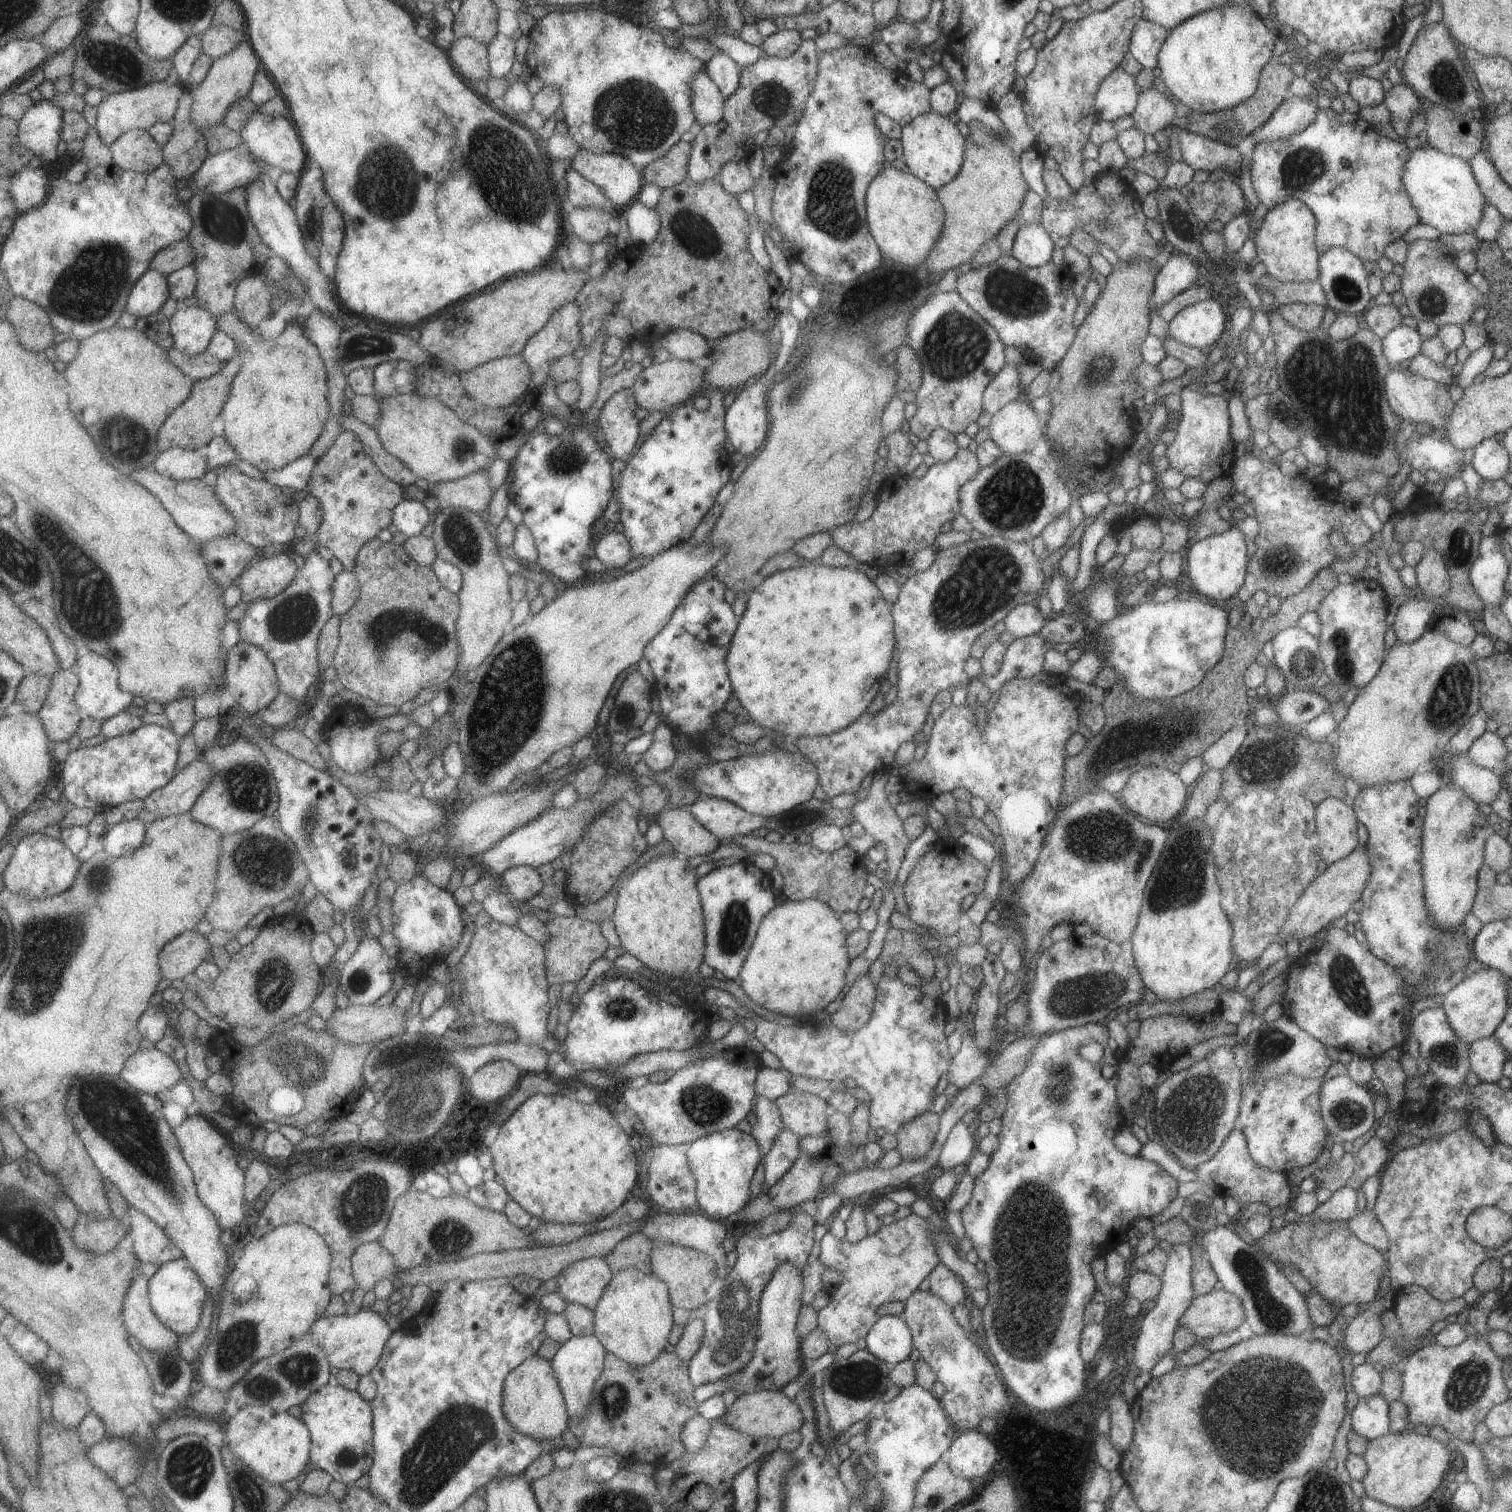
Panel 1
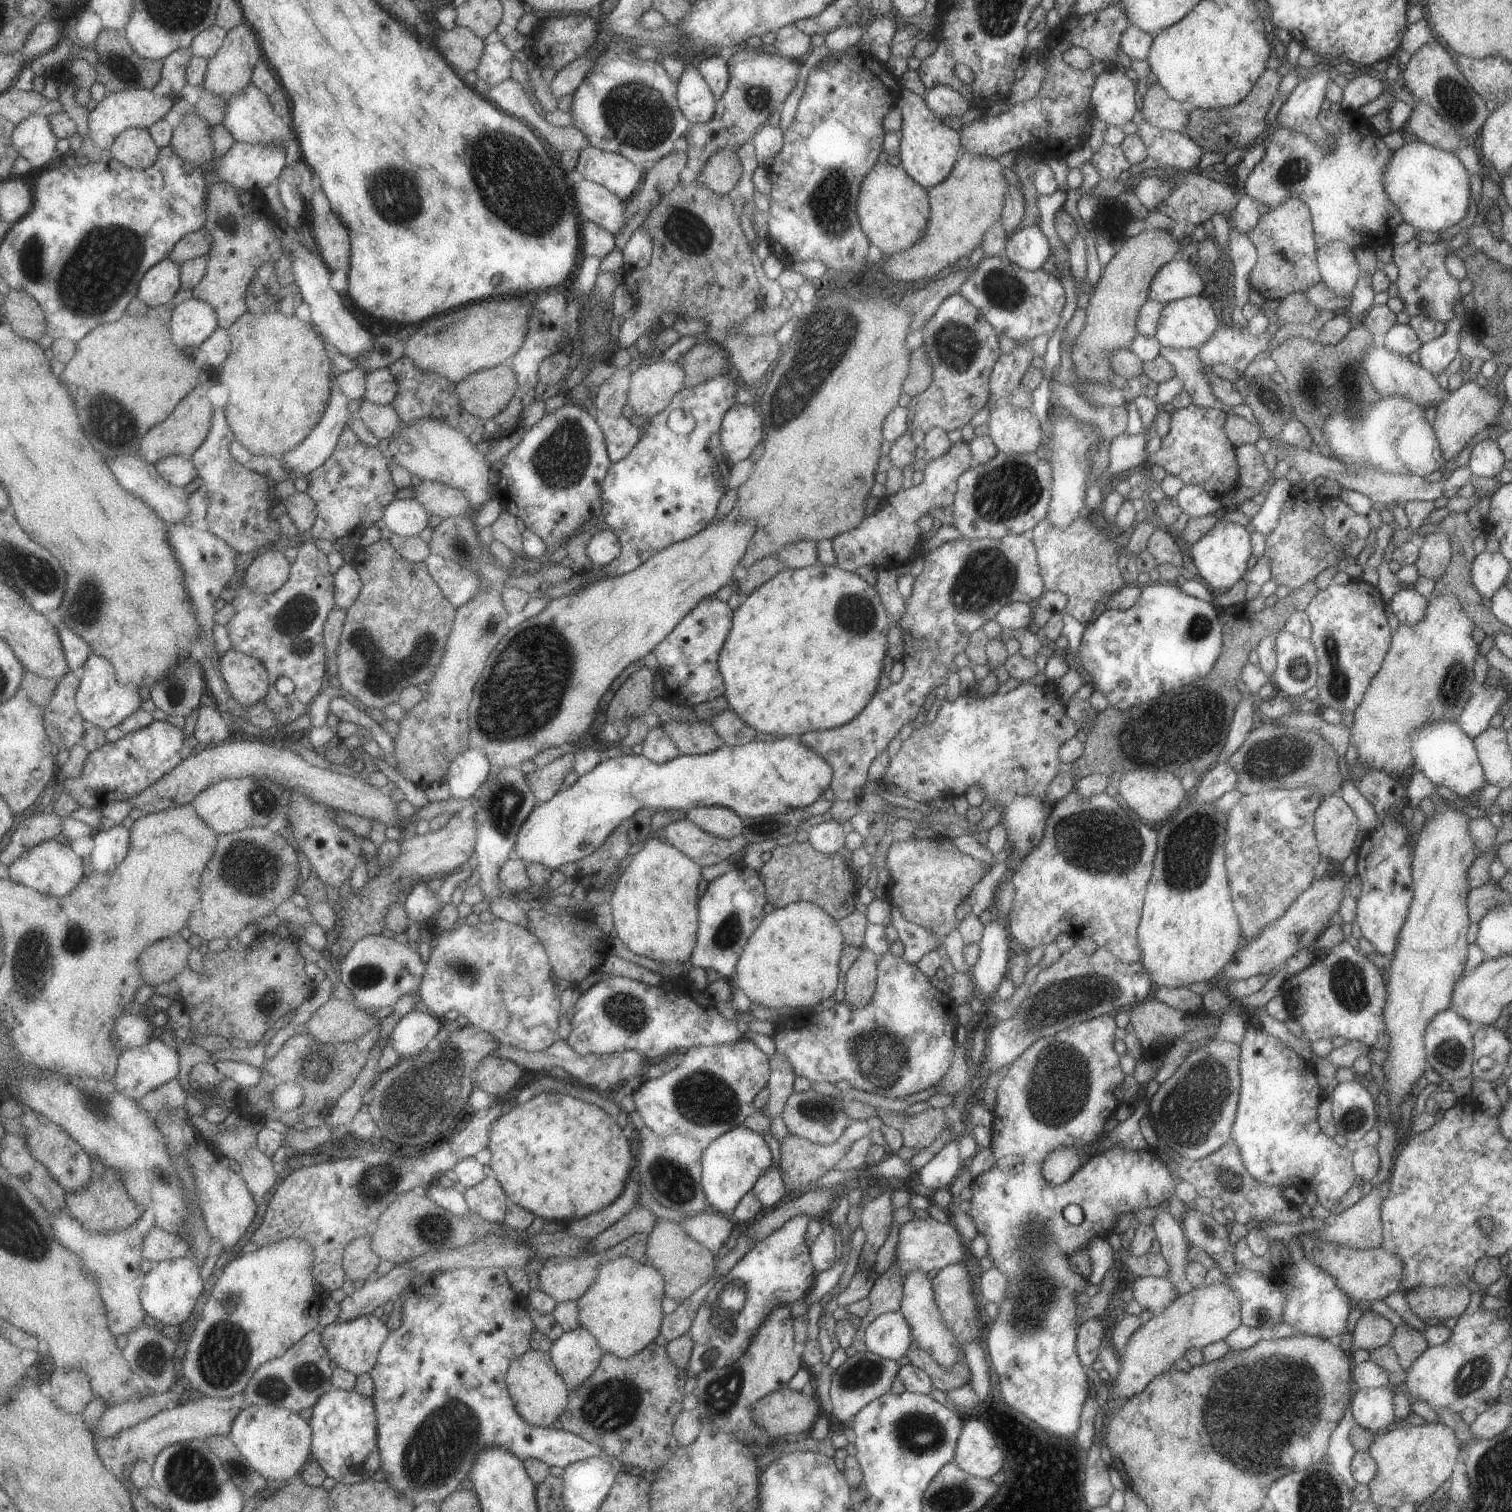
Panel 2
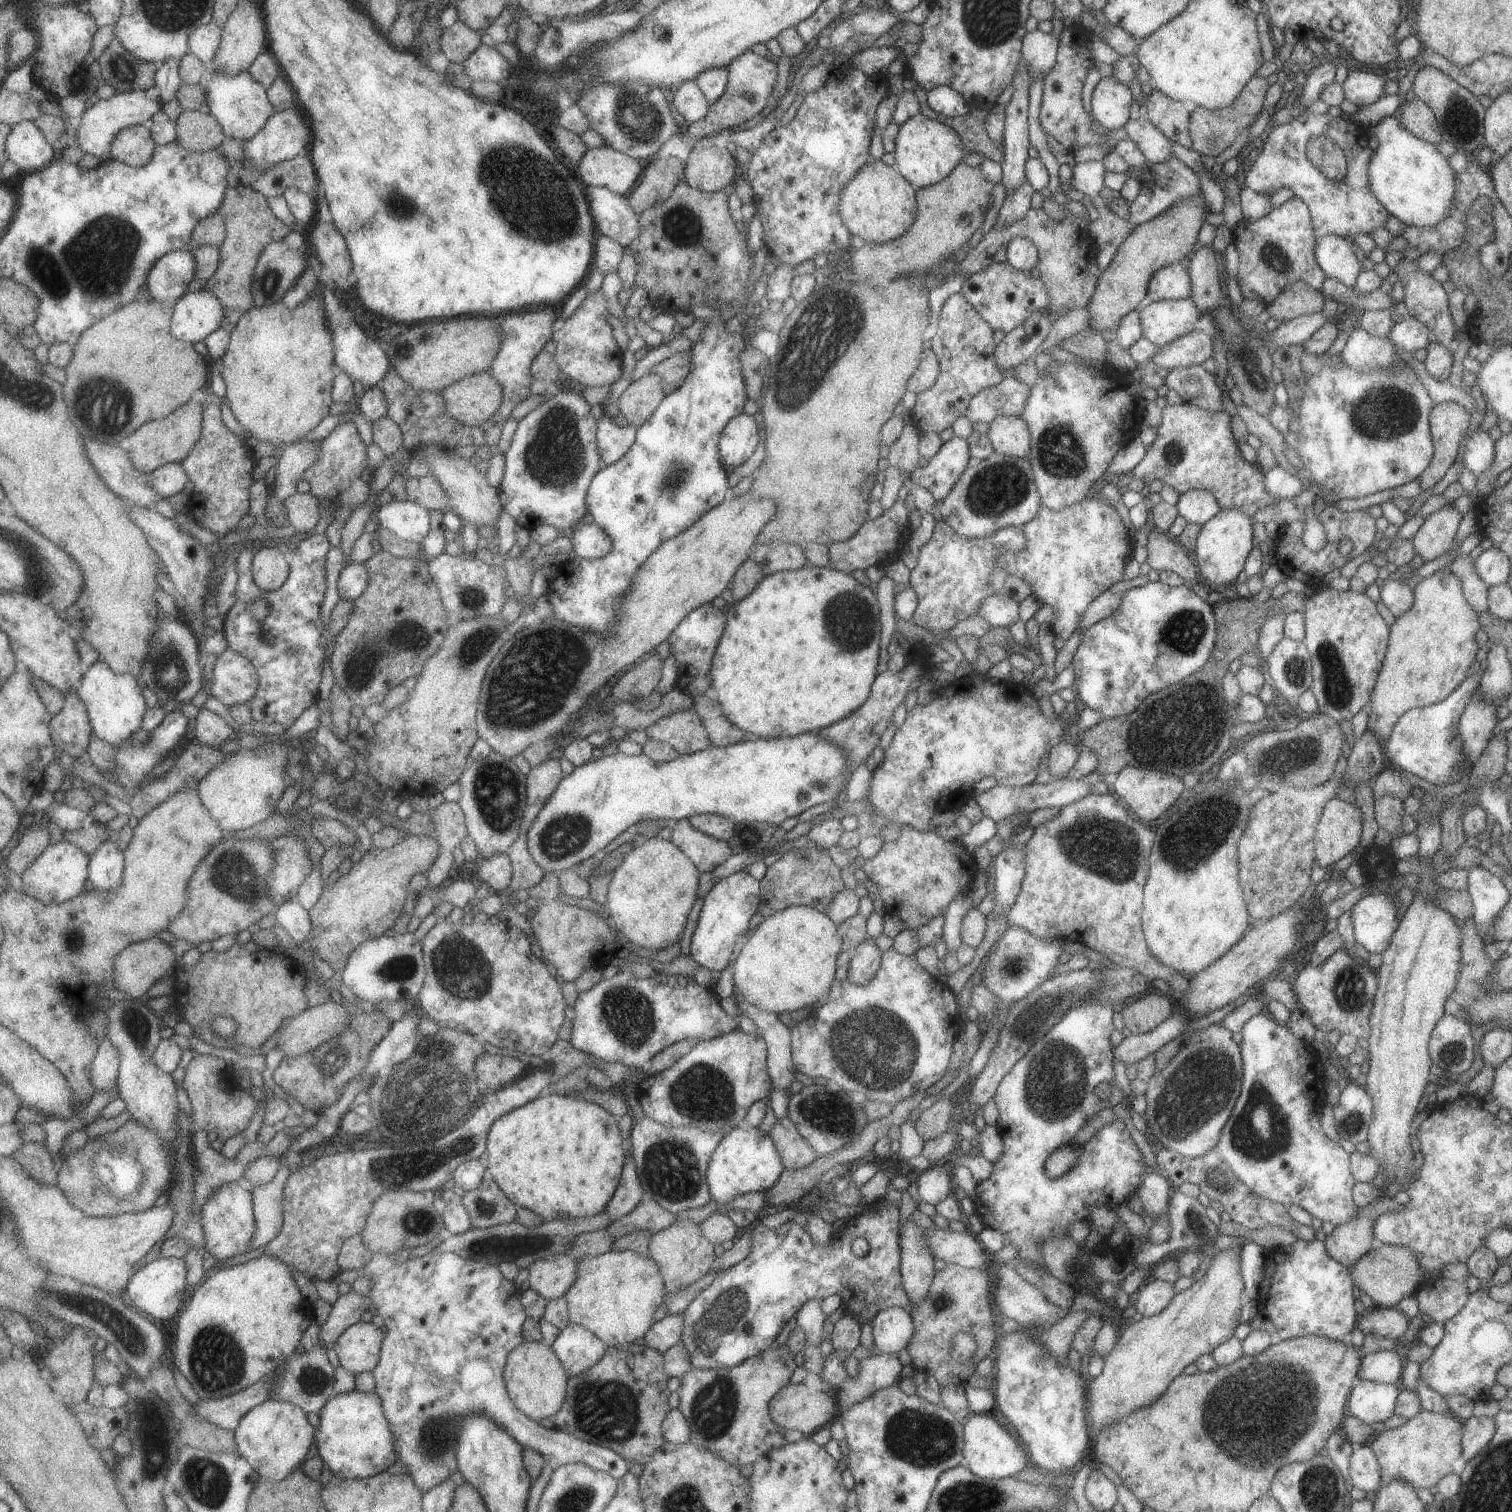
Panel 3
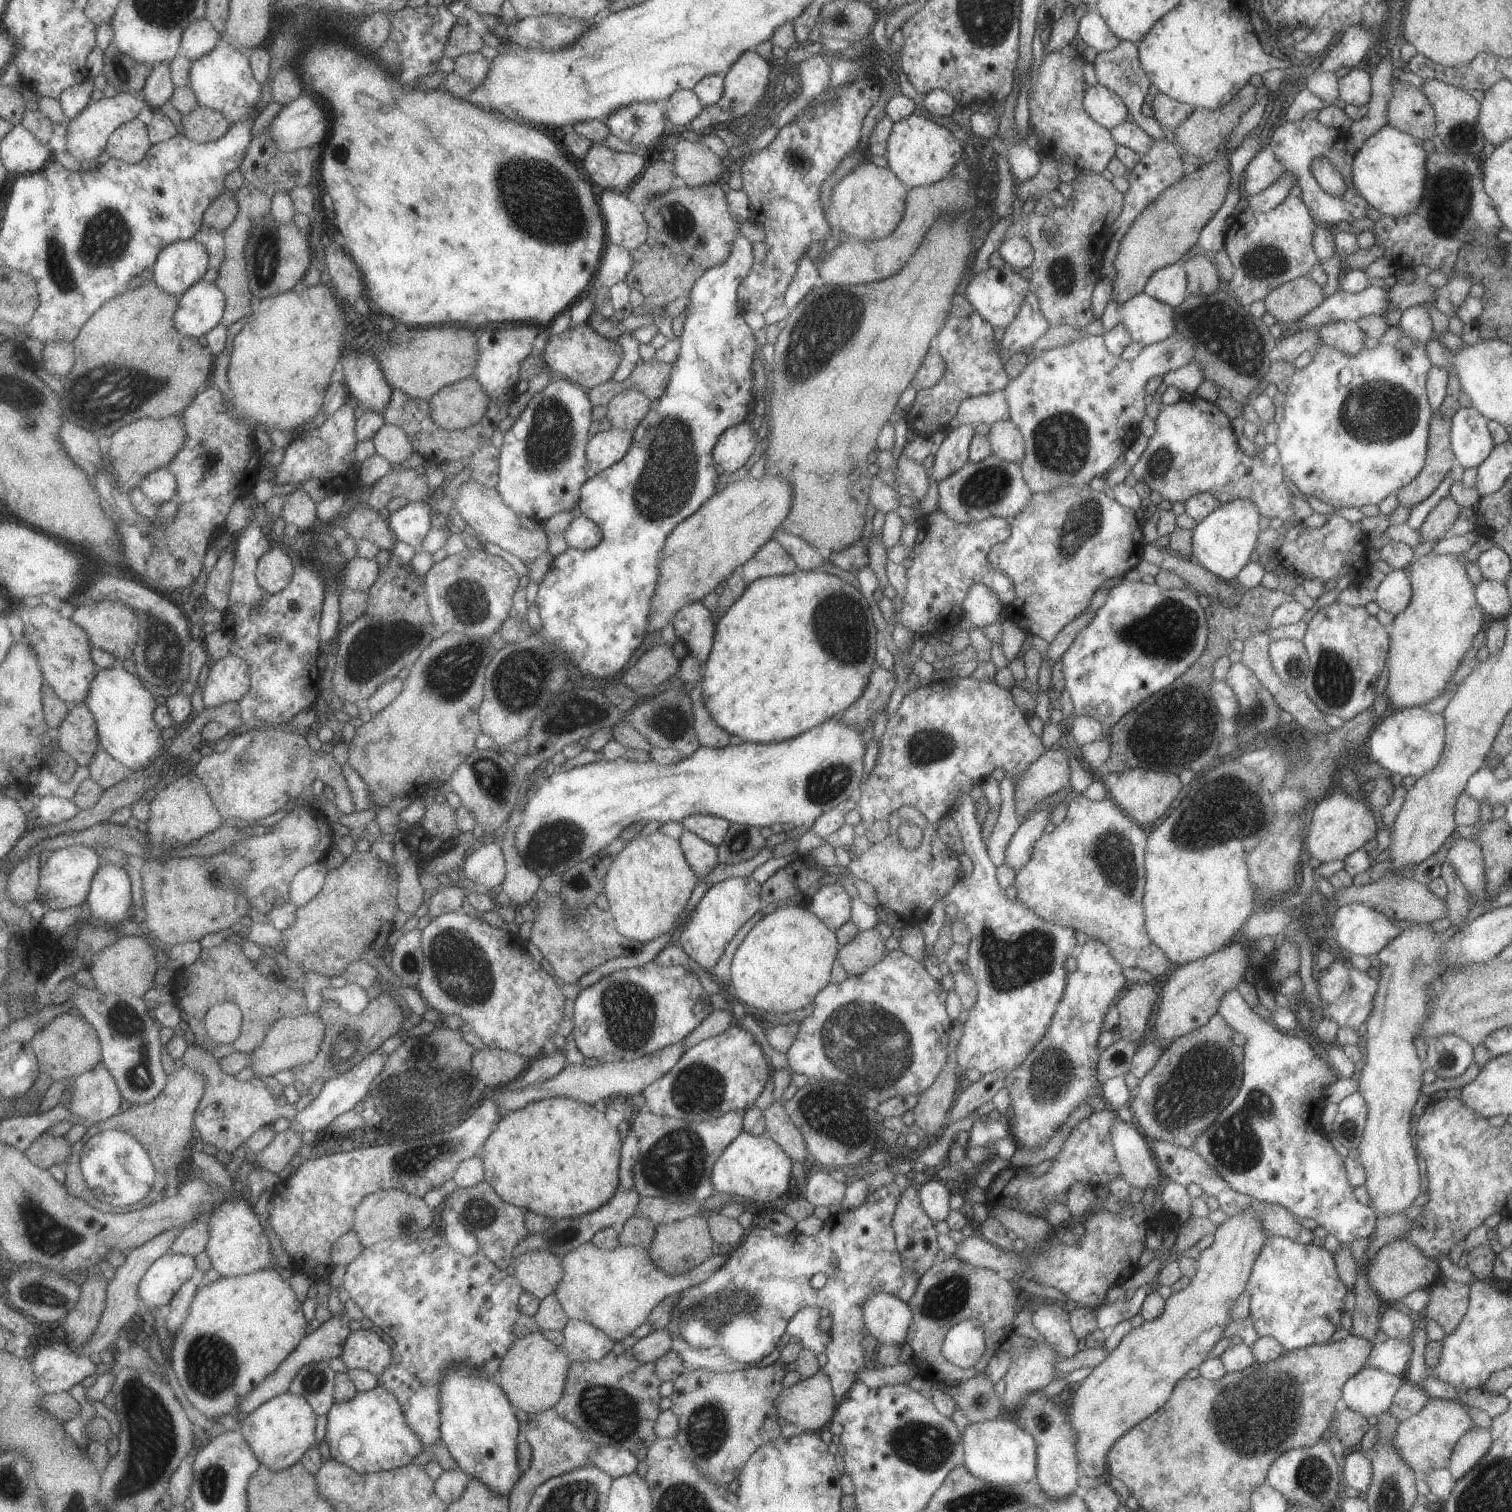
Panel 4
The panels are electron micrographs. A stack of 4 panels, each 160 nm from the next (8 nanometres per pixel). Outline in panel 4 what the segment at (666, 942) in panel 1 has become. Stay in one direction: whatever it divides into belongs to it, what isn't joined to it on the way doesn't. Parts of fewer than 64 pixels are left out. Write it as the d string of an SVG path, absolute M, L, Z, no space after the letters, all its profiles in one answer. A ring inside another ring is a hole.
M657 831L649 836L635 836L615 856L604 877L602 892L608 903L608 911L615 920L615 930L624 938L643 944L669 932L681 918L684 906L695 887L696 878L680 851L678 840Z

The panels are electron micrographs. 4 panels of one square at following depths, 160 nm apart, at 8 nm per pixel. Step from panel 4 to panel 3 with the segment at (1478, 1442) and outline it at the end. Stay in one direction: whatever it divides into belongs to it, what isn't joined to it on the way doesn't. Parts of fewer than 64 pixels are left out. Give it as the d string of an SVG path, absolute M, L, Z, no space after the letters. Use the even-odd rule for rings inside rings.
M1470 1417L1462 1421L1462 1433L1460 1436L1461 1456L1464 1460L1469 1460L1475 1456L1482 1448L1485 1448L1493 1433L1495 1423L1493 1417Z

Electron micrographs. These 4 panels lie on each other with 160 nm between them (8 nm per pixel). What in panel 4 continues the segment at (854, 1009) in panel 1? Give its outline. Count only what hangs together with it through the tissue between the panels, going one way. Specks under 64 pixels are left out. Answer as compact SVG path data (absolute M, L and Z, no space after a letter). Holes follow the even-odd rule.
M874 927L859 931L851 942L841 946L837 950L836 961L847 975L859 976L861 972L877 964L886 953L885 939Z

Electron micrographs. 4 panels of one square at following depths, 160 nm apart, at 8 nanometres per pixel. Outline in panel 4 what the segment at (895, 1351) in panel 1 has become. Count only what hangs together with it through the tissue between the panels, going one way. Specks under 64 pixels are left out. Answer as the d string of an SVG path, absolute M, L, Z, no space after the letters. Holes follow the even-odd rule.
M873 1292L869 1298L863 1300L861 1314L865 1329L878 1344L905 1342L912 1315L903 1300L887 1292Z

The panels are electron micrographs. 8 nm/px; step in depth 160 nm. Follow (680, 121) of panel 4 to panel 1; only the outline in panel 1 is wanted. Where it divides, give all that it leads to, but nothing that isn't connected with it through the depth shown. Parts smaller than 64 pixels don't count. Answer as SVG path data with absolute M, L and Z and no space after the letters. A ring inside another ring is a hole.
M699 71L690 82L690 101L695 121L699 125L715 124L722 117L723 95L707 73Z

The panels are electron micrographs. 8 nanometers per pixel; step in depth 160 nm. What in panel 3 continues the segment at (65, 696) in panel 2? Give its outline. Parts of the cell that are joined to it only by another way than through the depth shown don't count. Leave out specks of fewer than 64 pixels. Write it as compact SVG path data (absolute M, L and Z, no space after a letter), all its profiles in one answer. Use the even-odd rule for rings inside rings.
M75 689L66 694L65 706L50 727L56 746L75 758L88 752L95 735L86 704Z

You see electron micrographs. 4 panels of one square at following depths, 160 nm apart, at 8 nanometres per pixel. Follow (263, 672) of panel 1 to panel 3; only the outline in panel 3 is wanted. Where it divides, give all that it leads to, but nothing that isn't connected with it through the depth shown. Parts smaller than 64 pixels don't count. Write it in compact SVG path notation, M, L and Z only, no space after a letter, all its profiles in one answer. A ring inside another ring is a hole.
M229 648L219 653L212 680L210 693L228 707L250 701L260 685L253 661Z

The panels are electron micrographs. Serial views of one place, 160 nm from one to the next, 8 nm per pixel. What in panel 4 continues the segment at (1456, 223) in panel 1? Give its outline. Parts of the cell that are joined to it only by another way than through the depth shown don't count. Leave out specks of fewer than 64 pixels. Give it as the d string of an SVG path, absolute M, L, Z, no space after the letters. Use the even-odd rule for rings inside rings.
M1385 124L1375 134L1367 136L1351 160L1351 183L1365 204L1381 215L1411 214L1423 196L1425 186L1425 150L1422 142L1405 132Z

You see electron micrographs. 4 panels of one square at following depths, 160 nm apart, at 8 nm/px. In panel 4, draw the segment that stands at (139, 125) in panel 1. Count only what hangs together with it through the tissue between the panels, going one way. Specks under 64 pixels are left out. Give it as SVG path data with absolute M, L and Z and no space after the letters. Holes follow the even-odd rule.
M120 93L118 96L104 97L90 103L77 118L70 120L66 130L66 150L78 162L96 160L103 152L106 152L111 134L117 128L123 127L123 124L136 120L145 105L145 101L135 98L131 93Z

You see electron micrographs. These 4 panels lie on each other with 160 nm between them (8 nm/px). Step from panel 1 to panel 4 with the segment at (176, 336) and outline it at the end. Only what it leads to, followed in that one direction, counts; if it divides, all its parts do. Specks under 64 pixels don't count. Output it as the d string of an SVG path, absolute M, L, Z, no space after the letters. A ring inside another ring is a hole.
M201 280L180 296L175 327L183 335L199 337L208 335L222 324L226 308L226 293L209 280Z

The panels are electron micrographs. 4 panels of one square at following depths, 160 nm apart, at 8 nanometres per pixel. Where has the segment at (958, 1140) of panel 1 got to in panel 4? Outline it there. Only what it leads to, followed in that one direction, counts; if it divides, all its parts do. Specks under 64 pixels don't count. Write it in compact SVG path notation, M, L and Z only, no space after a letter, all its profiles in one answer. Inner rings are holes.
M934 1175L917 1190L919 1203L931 1222L947 1218L950 1212L948 1202L952 1192L953 1186L950 1183L941 1181Z

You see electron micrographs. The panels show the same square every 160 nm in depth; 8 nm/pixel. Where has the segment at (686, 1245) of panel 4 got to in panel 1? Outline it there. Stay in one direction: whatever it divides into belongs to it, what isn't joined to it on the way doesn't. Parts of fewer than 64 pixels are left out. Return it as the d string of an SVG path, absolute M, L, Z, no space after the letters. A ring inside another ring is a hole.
M668 1244L663 1249L655 1249L650 1256L650 1269L651 1274L667 1285L671 1306L692 1313L708 1302L705 1299L705 1290L718 1276L716 1262L712 1256L679 1245Z

